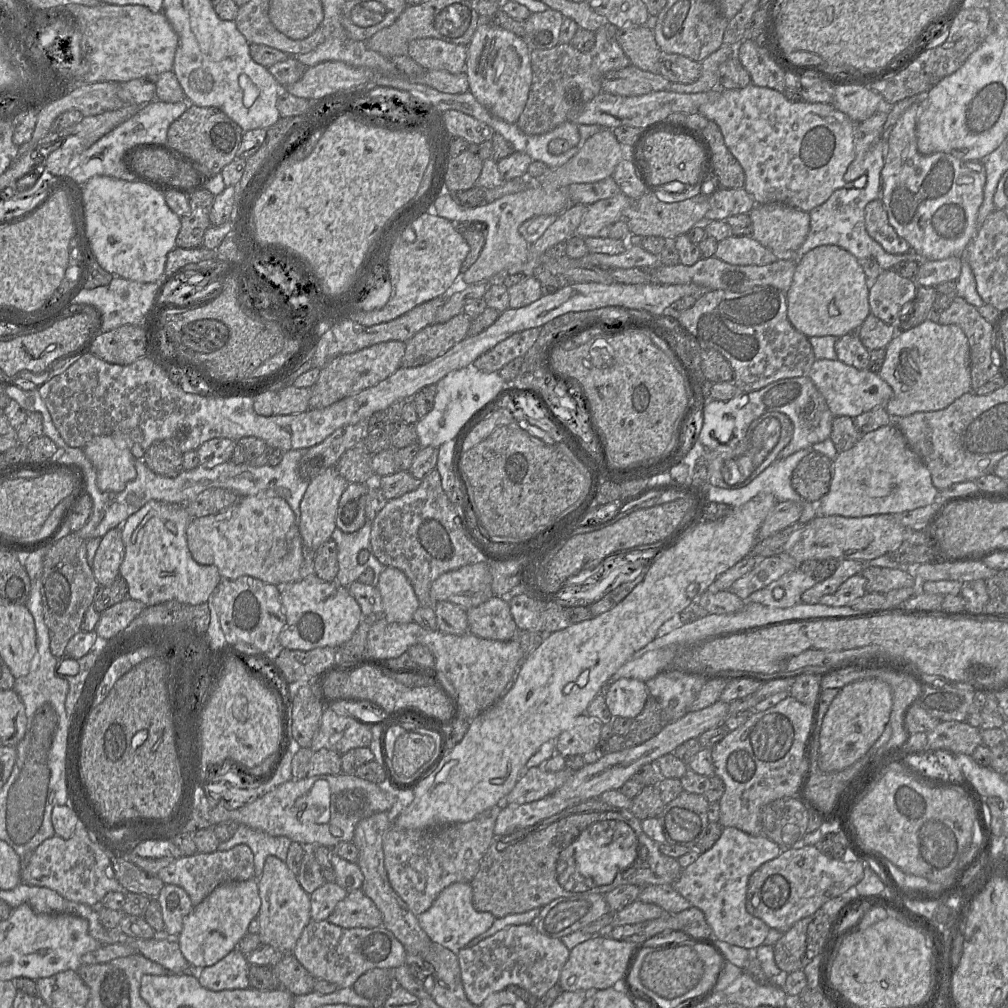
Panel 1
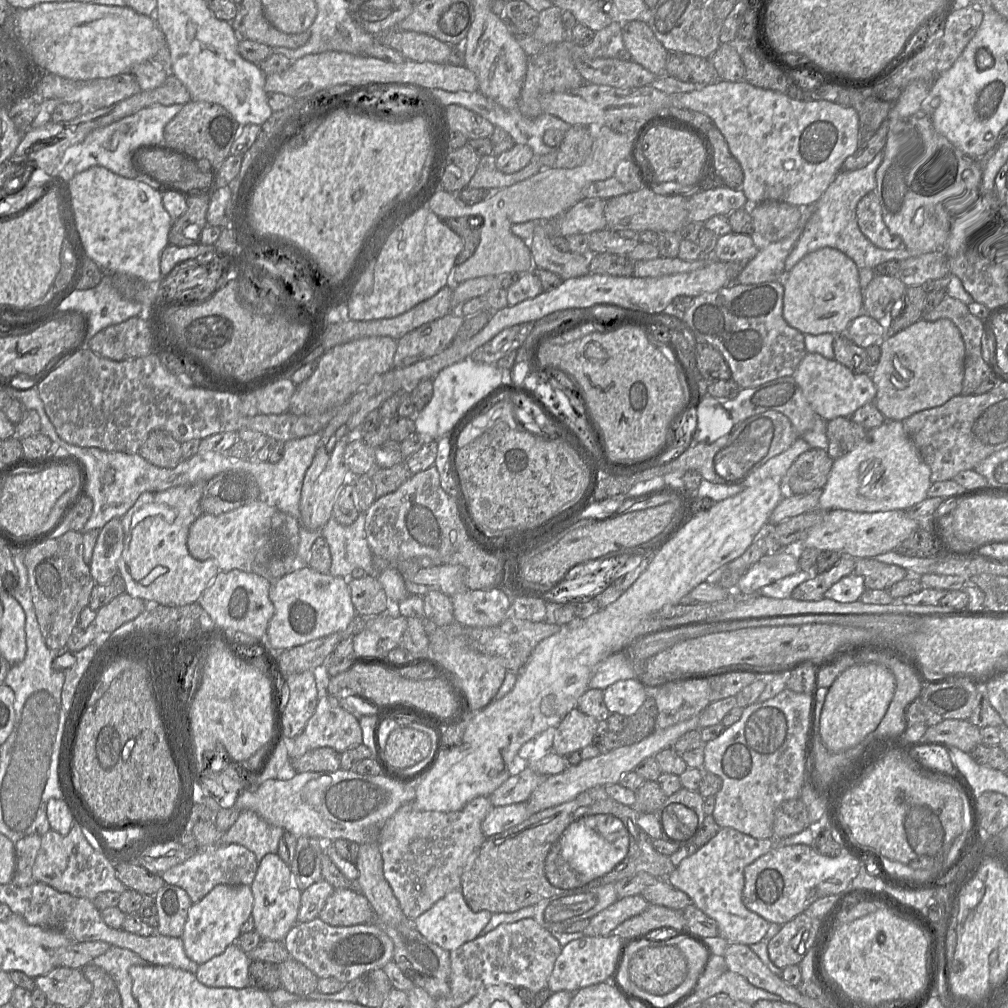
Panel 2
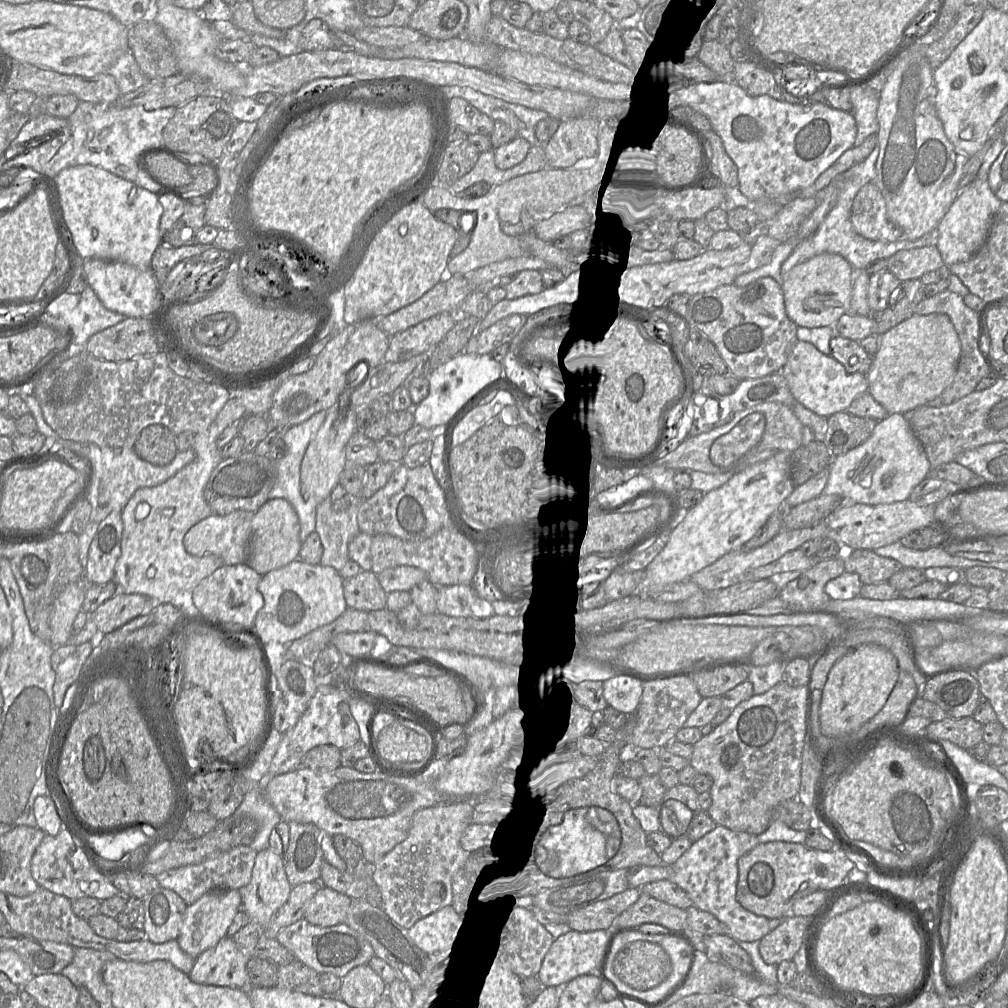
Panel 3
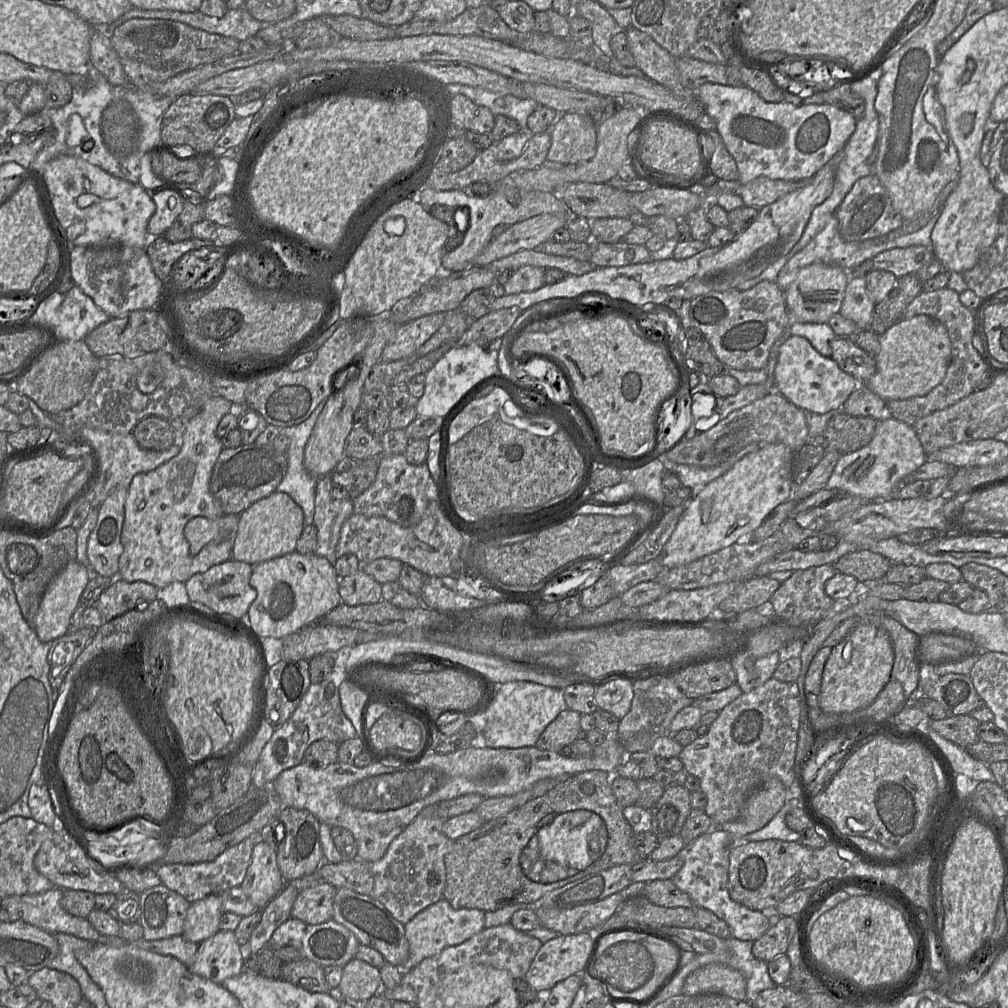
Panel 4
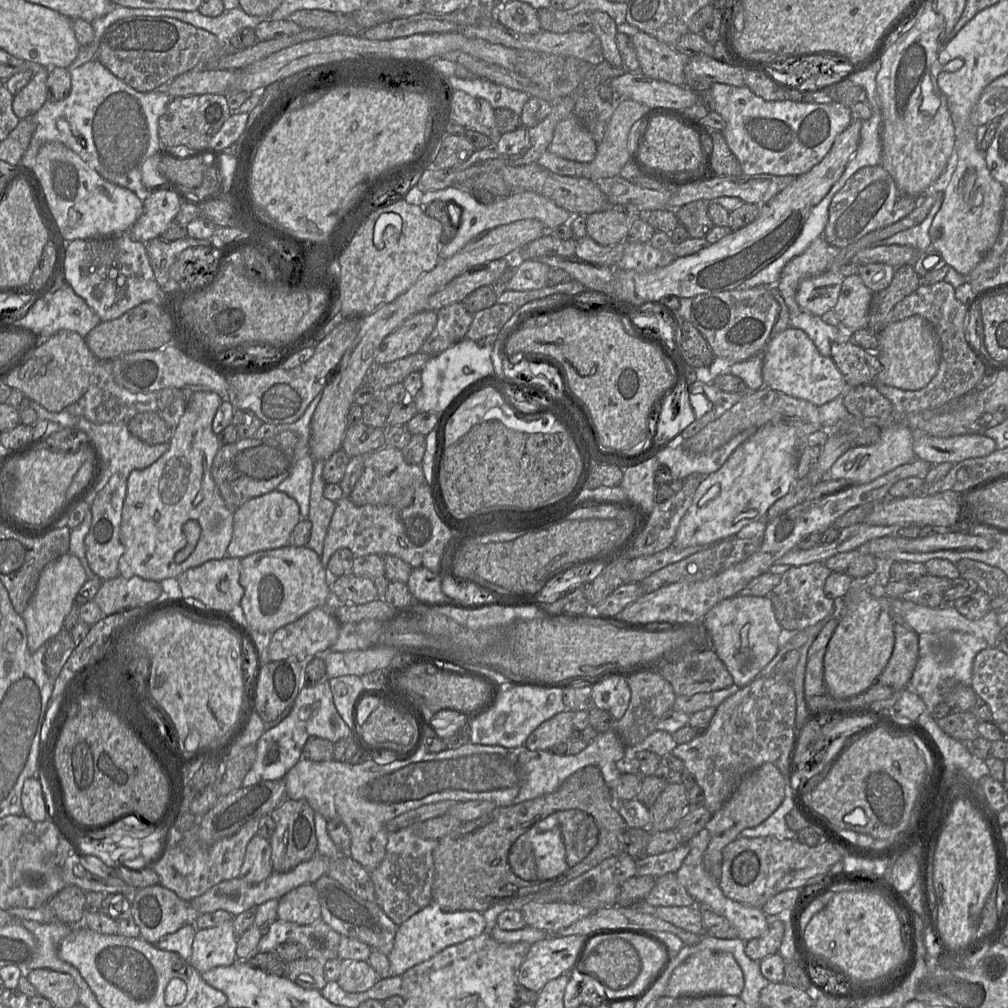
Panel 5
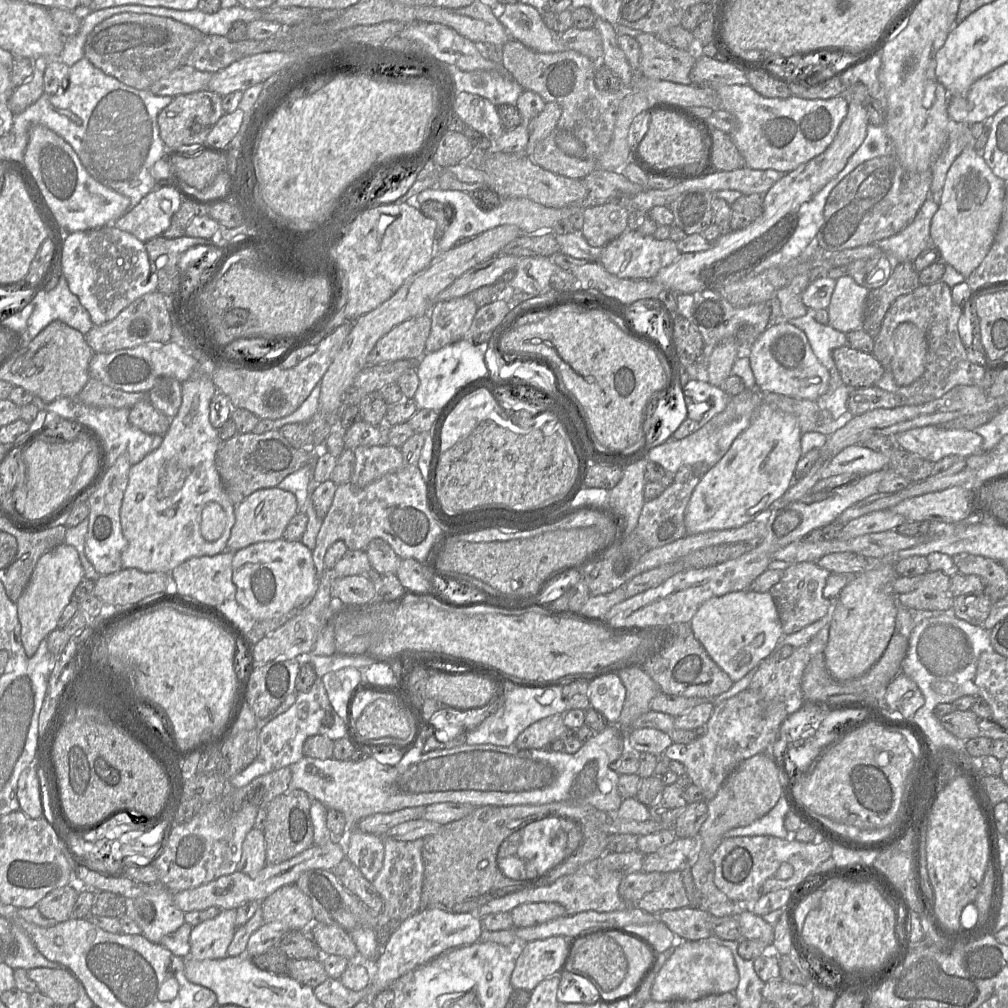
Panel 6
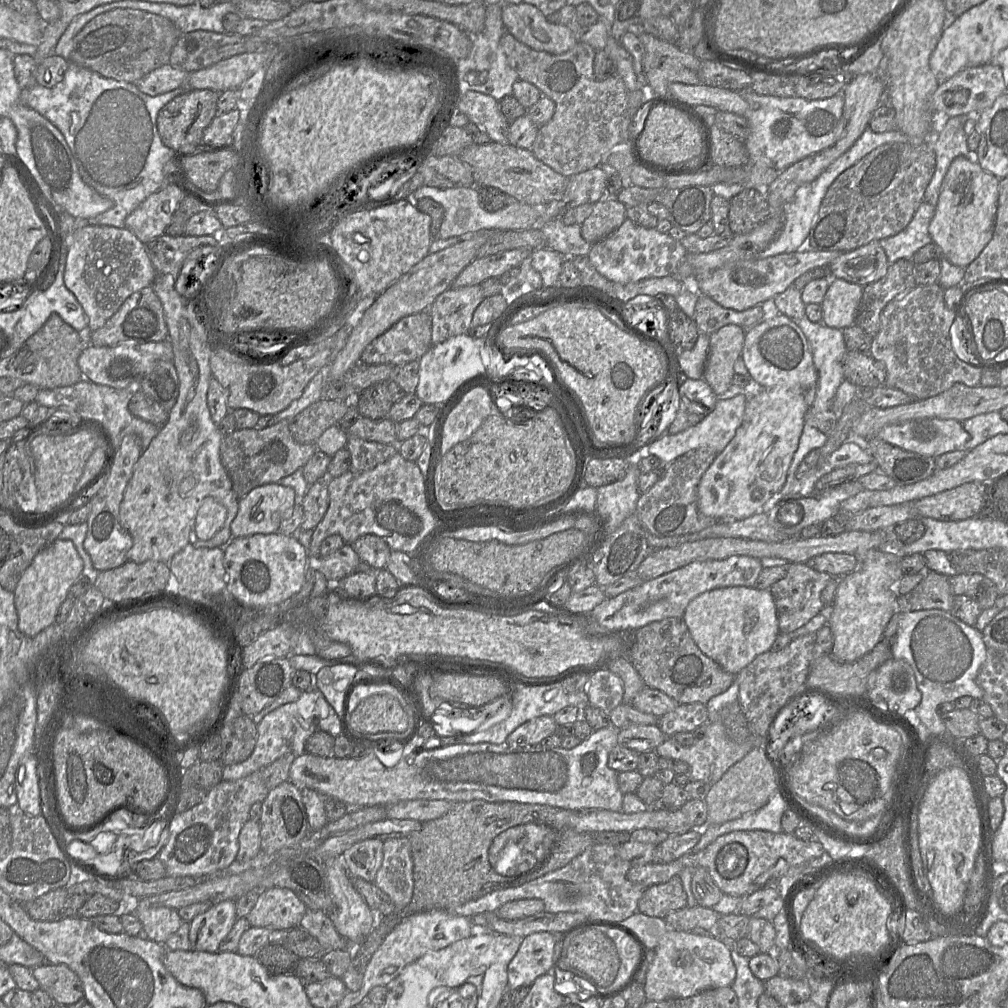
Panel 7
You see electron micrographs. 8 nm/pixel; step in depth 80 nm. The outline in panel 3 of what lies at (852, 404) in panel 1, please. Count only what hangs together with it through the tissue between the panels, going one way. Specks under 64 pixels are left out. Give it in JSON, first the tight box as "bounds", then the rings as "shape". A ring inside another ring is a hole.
{"bounds":[781,341,868,418],"shape":[[[797,341],[781,373],[794,398],[805,408],[826,418],[837,412],[847,411],[851,402],[859,394],[868,391],[866,375],[849,373],[834,357],[823,354],[806,341]]]}

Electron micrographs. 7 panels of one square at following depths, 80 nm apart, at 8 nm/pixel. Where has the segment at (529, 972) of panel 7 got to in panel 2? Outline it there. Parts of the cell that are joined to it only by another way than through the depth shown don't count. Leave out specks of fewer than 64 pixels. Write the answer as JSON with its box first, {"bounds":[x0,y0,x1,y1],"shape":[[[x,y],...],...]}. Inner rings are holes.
{"bounds":[547,936,627,993],"shape":[[[583,936],[562,947],[549,977],[547,989],[552,993],[567,991],[574,993],[581,988],[602,982],[615,980],[619,964],[623,958],[627,943],[619,936]]]}

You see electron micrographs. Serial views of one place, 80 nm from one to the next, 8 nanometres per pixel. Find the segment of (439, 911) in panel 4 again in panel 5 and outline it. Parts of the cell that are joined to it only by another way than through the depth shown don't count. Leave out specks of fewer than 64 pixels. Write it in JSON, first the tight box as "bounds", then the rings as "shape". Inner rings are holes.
{"bounds":[388,902,487,976],"shape":[[[430,902],[398,925],[394,946],[388,955],[390,976],[401,975],[413,966],[430,959],[444,948],[474,938],[485,931],[487,931],[487,926],[483,913],[469,910],[449,912]]]}

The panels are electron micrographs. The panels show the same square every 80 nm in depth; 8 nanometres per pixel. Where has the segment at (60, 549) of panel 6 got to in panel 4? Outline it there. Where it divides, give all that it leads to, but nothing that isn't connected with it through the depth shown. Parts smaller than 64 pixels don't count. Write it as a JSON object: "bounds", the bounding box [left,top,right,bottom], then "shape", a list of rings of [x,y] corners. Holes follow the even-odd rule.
{"bounds":[33,560,89,642],"shape":[[[76,560],[69,562],[49,583],[33,623],[33,629],[41,642],[52,642],[67,633],[70,619],[88,582],[89,574],[86,567]]]}

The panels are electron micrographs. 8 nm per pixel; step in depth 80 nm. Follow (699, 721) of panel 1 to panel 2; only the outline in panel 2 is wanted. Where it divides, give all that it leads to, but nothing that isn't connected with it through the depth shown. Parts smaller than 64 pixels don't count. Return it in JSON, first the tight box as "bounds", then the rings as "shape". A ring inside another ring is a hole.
{"bounds":[526,716,699,813],"shape":[[[693,716],[663,730],[657,730],[644,740],[623,746],[597,757],[582,760],[579,764],[567,767],[562,773],[545,776],[541,784],[533,791],[526,802],[530,813],[554,807],[576,798],[580,793],[596,786],[608,786],[619,783],[622,776],[635,770],[646,758],[655,757],[662,750],[672,748],[675,742],[685,733],[699,728],[699,718]]]}

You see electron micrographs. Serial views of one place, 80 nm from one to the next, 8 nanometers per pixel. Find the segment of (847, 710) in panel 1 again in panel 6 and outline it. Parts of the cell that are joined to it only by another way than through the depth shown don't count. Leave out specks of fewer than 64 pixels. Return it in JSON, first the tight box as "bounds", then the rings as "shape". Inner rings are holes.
{"bounds":[824,558,898,681],"shape":[[[876,558],[876,559],[868,559],[868,560],[869,560],[869,565],[866,570],[864,570],[860,574],[856,574],[855,576],[849,577],[848,583],[842,589],[842,591],[840,592],[837,598],[833,617],[831,619],[831,622],[829,623],[830,626],[829,639],[828,639],[827,646],[824,650],[826,668],[828,672],[831,674],[831,676],[841,681],[856,678],[862,675],[863,673],[865,673],[867,670],[869,670],[883,655],[884,651],[886,650],[895,632],[895,620],[897,614],[897,596],[893,593],[892,584],[894,580],[898,577],[898,575],[895,571],[894,560],[893,558]]]}

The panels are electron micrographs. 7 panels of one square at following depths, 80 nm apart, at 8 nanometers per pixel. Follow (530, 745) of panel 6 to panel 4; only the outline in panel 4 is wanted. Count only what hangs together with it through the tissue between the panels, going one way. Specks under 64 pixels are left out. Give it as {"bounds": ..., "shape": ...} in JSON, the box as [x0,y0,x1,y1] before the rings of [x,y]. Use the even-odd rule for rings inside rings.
{"bounds":[535,709,587,752],"shape":[[[571,709],[560,712],[541,733],[535,747],[559,752],[578,738],[584,738],[587,732],[581,729],[580,717],[581,713]]]}

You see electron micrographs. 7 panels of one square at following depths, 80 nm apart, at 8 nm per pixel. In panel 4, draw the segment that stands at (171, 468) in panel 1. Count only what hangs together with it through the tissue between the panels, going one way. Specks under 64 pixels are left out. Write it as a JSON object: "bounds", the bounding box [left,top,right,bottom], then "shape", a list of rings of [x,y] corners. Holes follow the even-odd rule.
{"bounds":[132,416,174,451],"shape":[[[159,416],[143,418],[132,434],[139,446],[146,450],[165,451],[174,444],[174,430],[170,422]]]}

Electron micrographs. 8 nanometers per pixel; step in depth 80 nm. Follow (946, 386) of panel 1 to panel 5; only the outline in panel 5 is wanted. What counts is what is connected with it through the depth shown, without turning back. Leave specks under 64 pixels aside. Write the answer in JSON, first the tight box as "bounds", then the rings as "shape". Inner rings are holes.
{"bounds":[875,315,941,391],"shape":[[[913,315],[904,320],[889,323],[878,336],[878,348],[875,352],[882,365],[877,375],[881,383],[902,390],[915,391],[925,387],[936,375],[941,359],[939,339],[931,324],[920,315]]]}

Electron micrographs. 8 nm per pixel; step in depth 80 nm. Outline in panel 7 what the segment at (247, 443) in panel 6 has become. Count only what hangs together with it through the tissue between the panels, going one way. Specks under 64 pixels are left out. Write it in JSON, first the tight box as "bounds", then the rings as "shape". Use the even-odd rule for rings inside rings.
{"bounds":[220,420,316,499],"shape":[[[282,420],[264,429],[236,429],[230,435],[223,436],[220,457],[231,478],[233,490],[240,499],[252,489],[279,482],[302,468],[316,450],[315,444],[296,442],[289,431],[288,420]]]}

